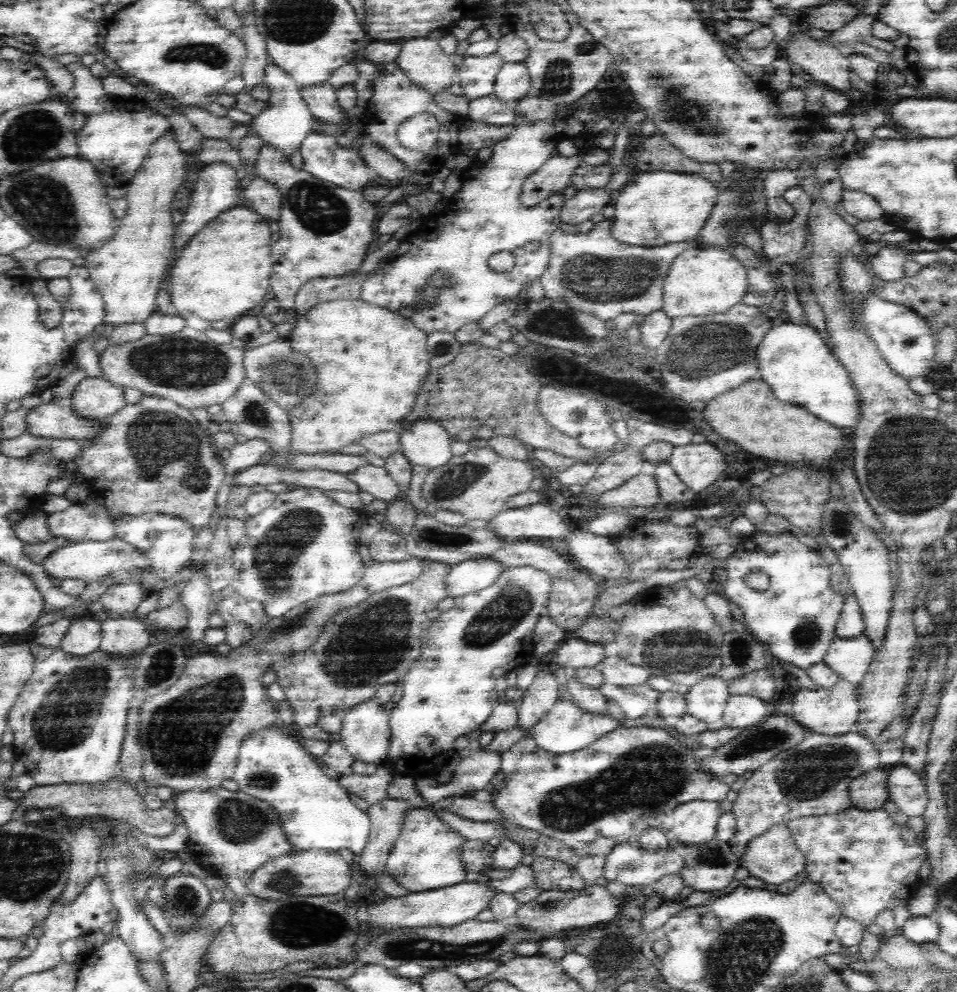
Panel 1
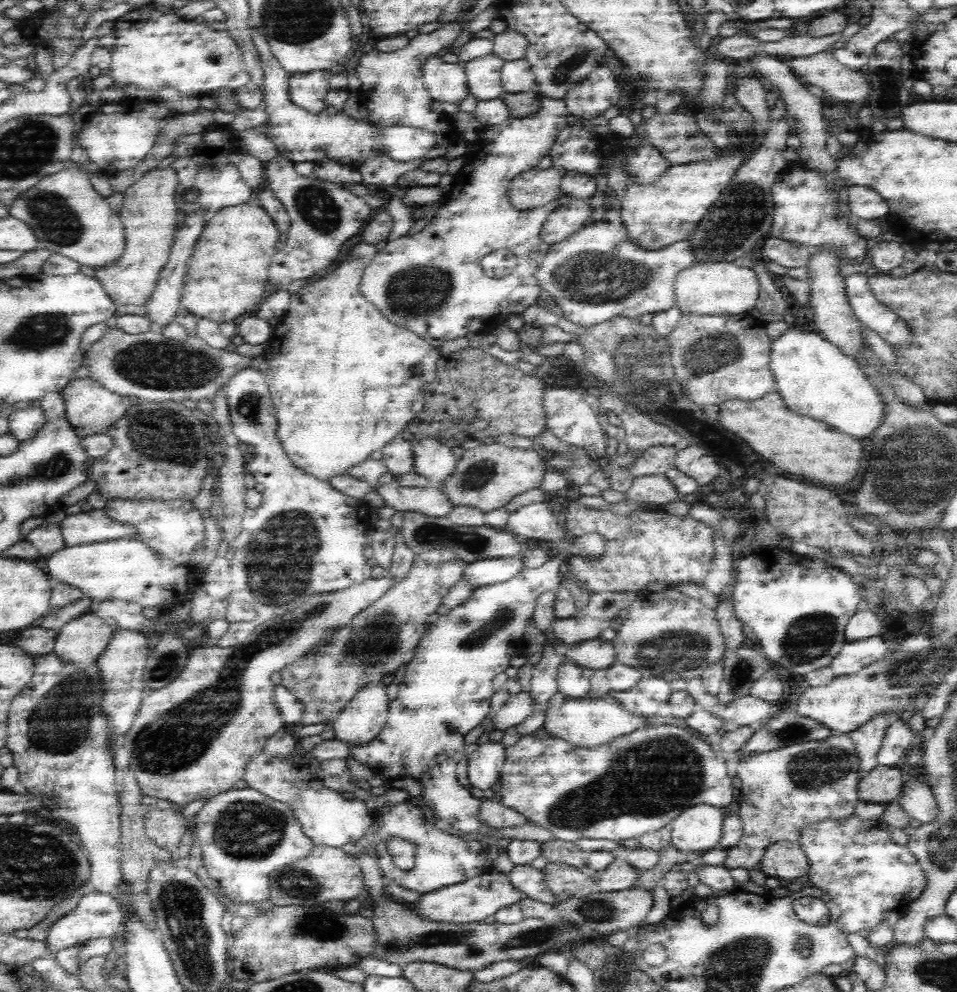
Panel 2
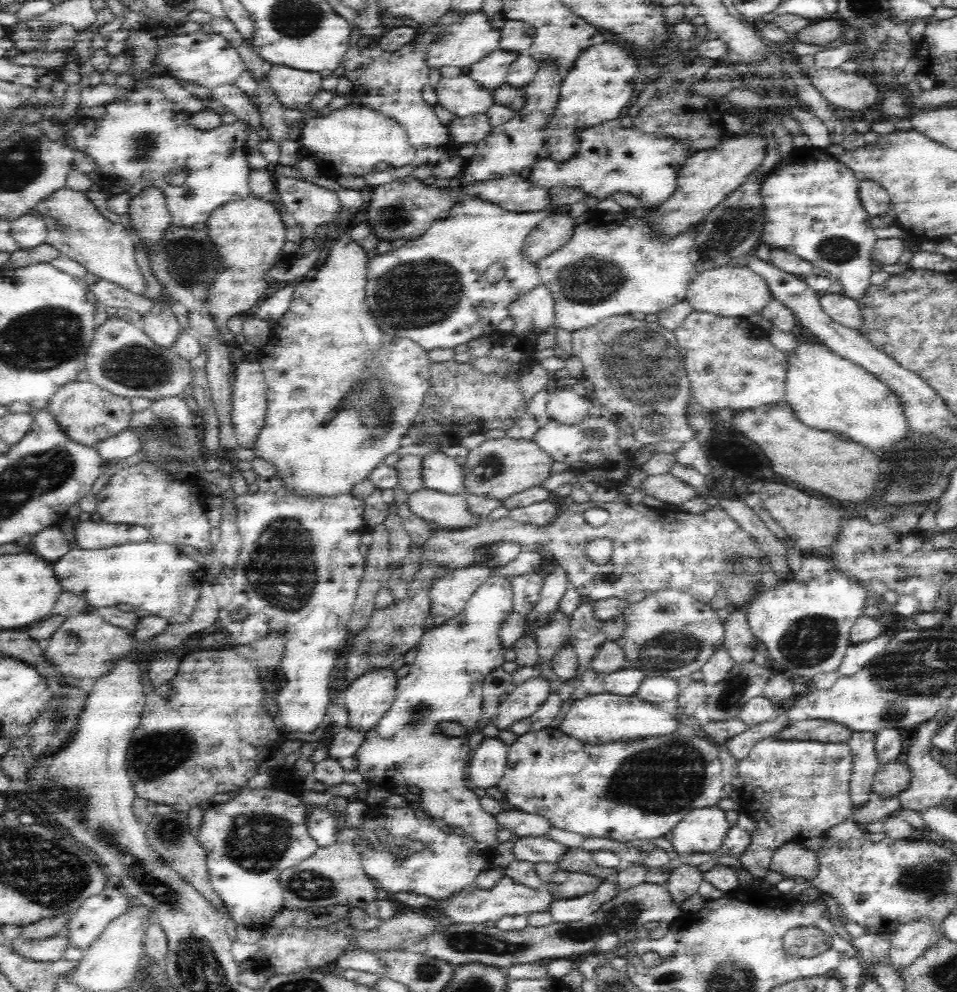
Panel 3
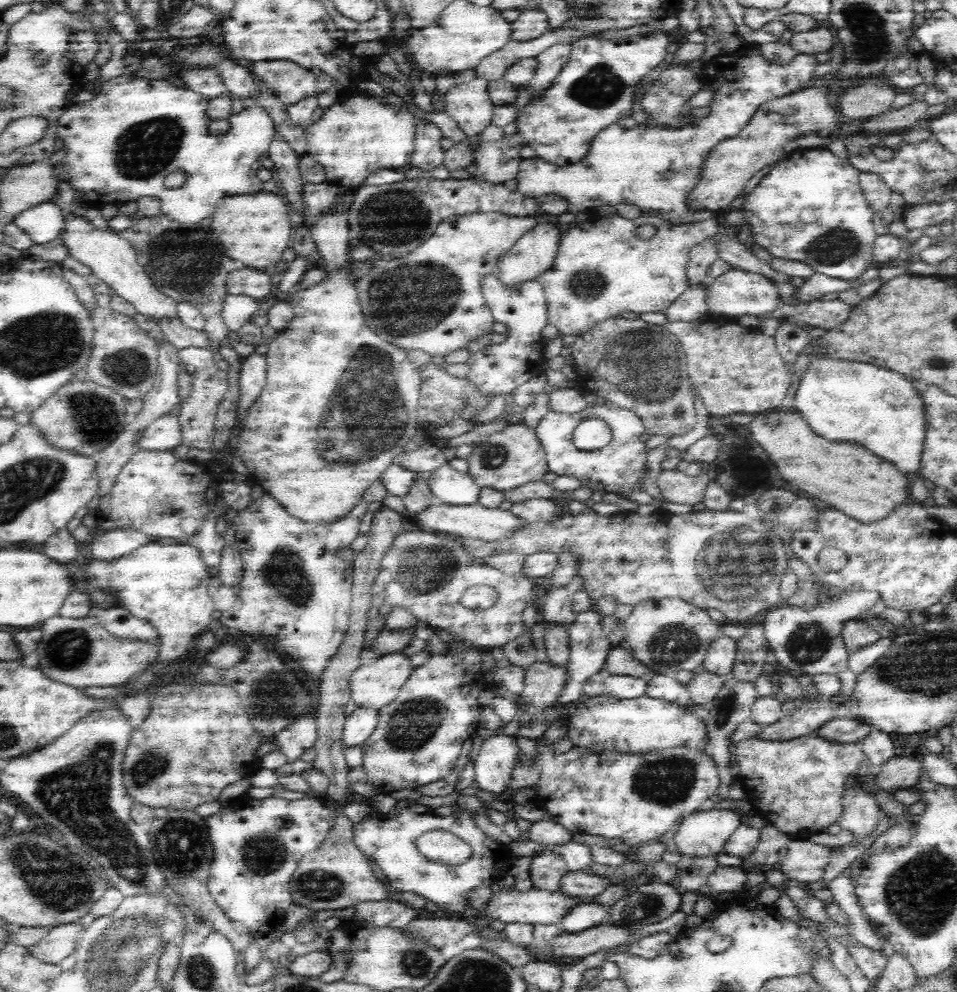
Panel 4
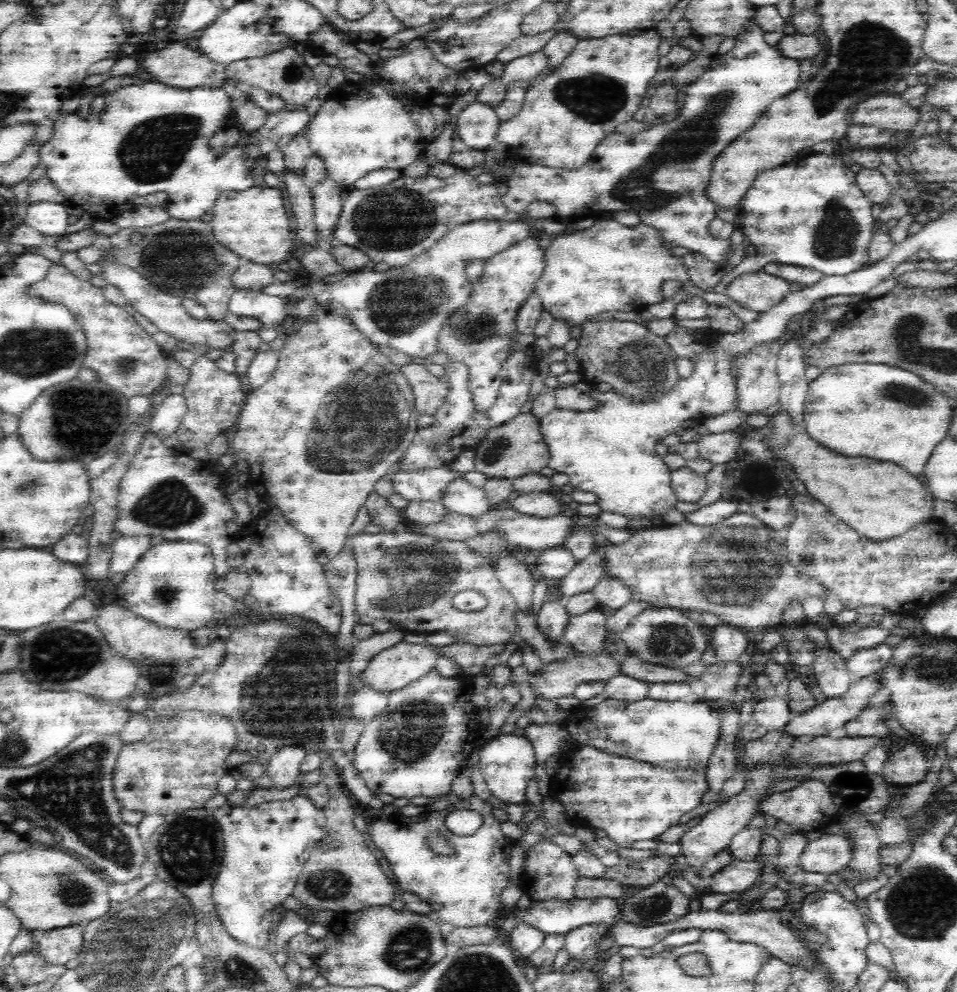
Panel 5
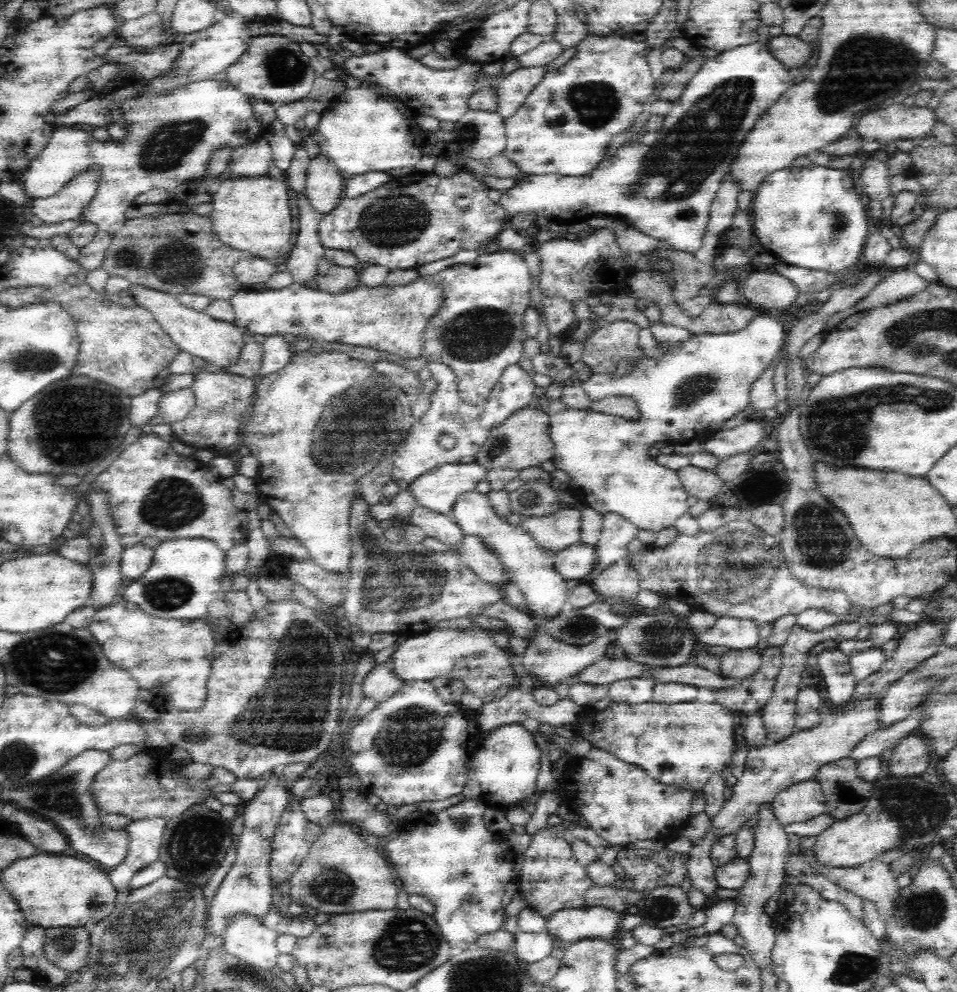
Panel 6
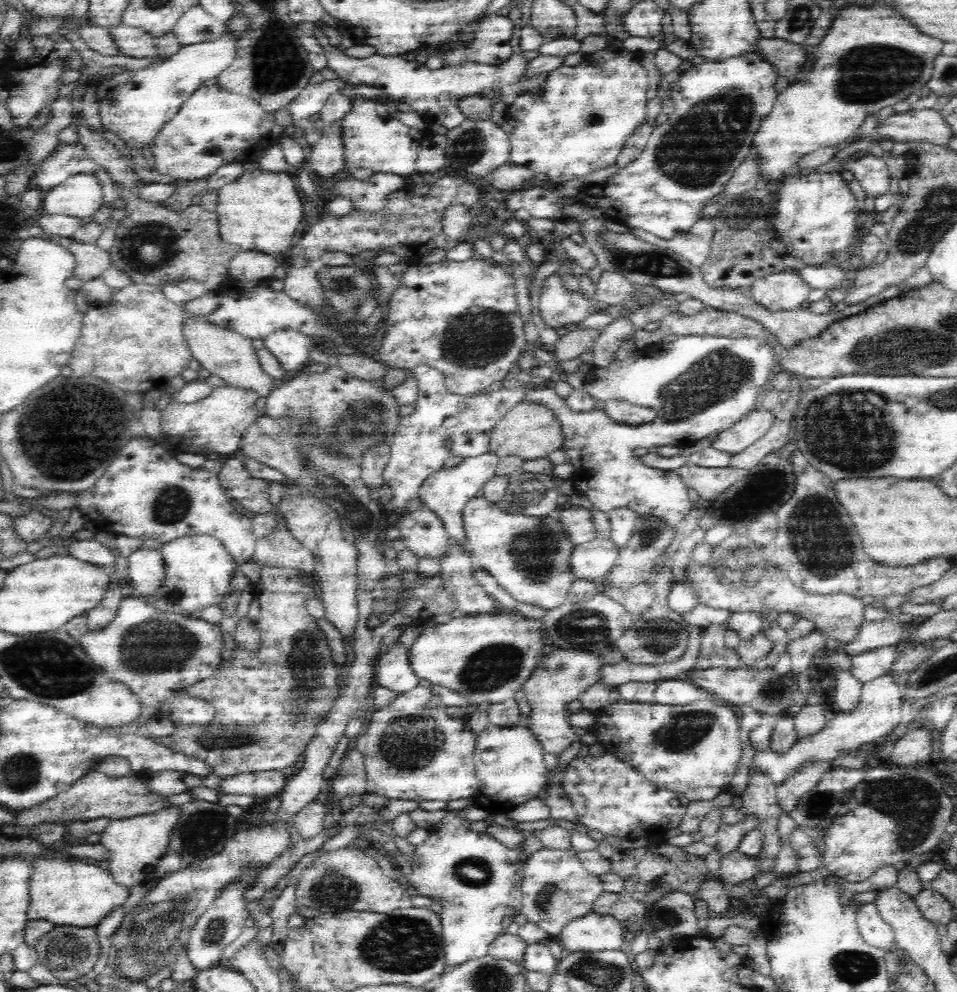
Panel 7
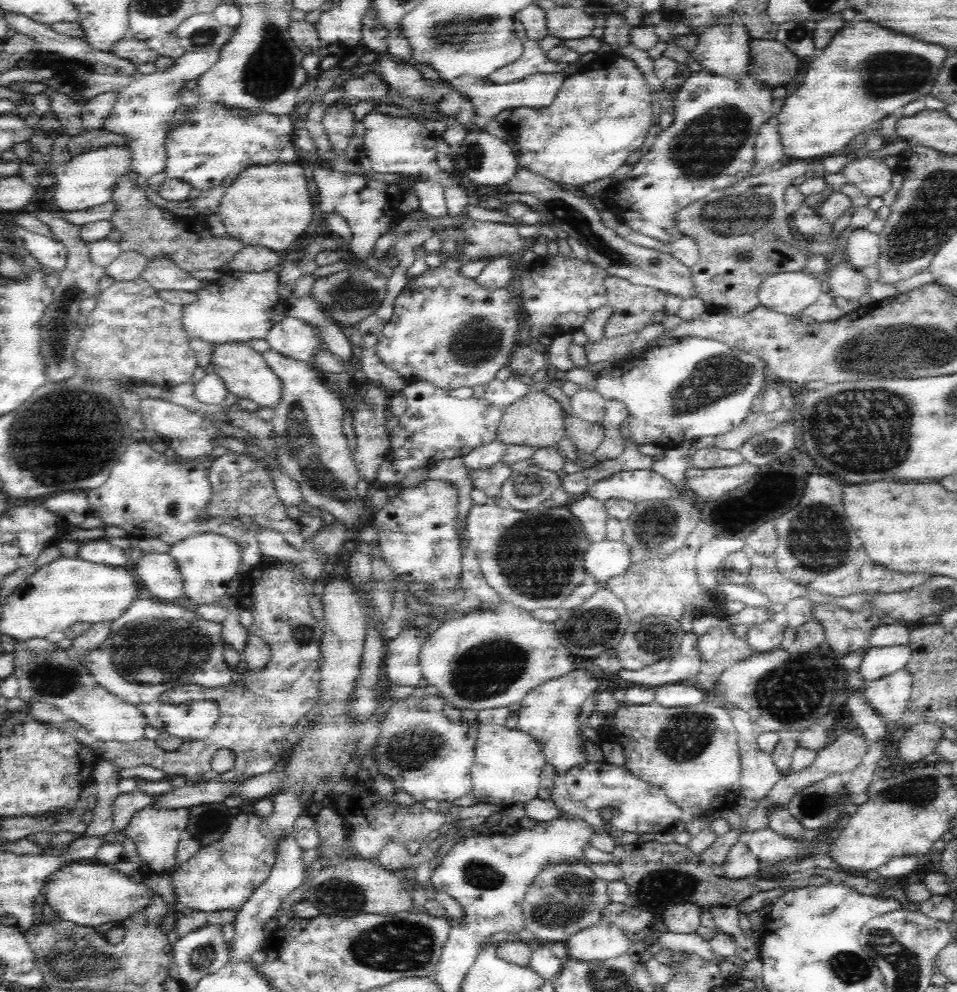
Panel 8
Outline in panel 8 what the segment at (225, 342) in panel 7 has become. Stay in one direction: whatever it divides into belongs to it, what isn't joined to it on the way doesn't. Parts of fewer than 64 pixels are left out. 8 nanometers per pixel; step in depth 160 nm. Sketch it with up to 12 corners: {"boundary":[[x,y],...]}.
{"boundary":[[245,343],[215,344],[213,372],[258,408],[281,402],[280,378]]}

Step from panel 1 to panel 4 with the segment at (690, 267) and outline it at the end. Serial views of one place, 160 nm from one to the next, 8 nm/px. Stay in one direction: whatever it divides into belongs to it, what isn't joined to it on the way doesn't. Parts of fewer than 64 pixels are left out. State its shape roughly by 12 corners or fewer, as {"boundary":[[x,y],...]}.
{"boundary":[[730,269],[709,289],[708,308],[727,319],[780,304],[768,276]]}

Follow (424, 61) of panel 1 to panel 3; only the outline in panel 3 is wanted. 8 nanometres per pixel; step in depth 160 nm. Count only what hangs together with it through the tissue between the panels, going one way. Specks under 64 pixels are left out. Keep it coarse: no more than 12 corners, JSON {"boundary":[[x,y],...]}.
{"boundary":[[469,75],[441,79],[437,106],[458,118],[486,115],[491,91]]}

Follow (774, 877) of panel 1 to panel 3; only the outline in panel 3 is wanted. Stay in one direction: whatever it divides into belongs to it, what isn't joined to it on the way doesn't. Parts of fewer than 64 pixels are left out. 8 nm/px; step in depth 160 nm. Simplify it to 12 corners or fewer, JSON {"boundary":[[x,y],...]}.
{"boundary":[[796,842],[778,847],[769,870],[810,882],[817,853]]}

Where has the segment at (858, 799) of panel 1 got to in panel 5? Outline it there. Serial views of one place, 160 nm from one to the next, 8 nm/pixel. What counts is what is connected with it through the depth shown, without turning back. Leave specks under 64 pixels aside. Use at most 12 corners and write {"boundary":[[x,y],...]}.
{"boundary":[[910,743],[889,756],[886,783],[916,785],[928,771],[925,747]]}

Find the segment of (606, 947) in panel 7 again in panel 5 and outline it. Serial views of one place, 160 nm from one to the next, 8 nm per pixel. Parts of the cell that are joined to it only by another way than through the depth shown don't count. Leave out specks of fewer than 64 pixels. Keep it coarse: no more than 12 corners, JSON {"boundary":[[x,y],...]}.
{"boundary":[[610,897],[538,902],[513,910],[547,935],[584,925],[612,928],[620,906]]}

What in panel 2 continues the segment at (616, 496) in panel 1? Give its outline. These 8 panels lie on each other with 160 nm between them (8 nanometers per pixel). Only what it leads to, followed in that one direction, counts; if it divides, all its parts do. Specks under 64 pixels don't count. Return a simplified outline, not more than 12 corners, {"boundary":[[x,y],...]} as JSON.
{"boundary":[[666,475],[636,477],[625,495],[660,507],[680,496]]}

